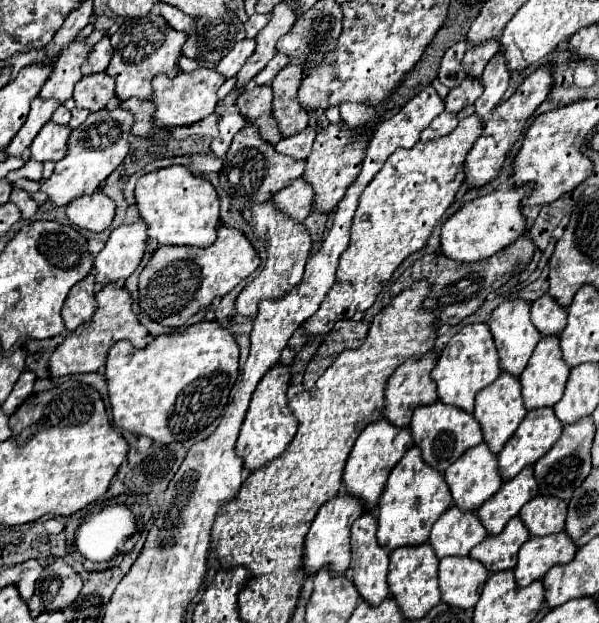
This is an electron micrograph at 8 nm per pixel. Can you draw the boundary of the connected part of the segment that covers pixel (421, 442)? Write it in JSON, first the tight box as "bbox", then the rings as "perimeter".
{"bbox":[411,401,483,473],"perimeter":[[[441,401],[415,409],[411,419],[411,437],[413,443],[421,449],[423,461],[429,467],[437,469],[439,473],[443,473],[451,463],[455,463],[467,449],[483,441],[481,427],[471,413],[465,413],[463,409],[455,409],[453,405],[443,405]]]}

